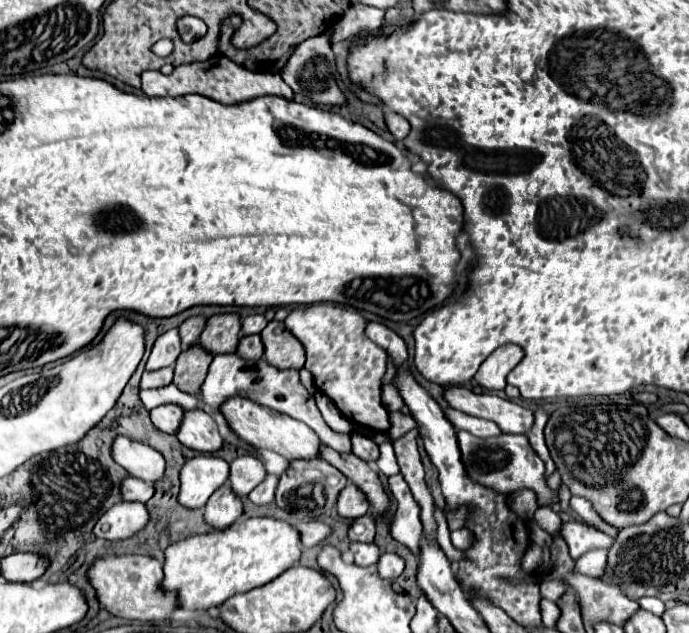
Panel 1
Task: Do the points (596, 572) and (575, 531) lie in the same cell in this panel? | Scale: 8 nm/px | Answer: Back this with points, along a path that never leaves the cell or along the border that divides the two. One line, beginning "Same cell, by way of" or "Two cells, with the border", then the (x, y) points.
Two cells, with the border (576, 561), (577, 558), (579, 558), (579, 556), (582, 556), (583, 554), (585, 554), (585, 552), (588, 552), (589, 550), (597, 548), (608, 549)

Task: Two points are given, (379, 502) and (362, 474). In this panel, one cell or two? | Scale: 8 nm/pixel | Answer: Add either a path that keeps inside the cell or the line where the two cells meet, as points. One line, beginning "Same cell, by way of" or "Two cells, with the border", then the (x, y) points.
Same cell, by way of (374, 481)

